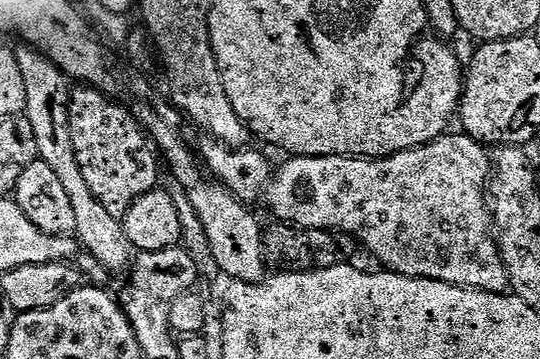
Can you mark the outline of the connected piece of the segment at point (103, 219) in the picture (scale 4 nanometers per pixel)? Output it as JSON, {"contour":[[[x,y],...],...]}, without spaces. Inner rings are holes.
{"contour":[[[62,126],[57,130],[54,140],[41,139],[39,157],[56,172],[56,176],[59,176],[60,182],[64,184],[64,190],[68,192],[69,199],[72,200],[72,208],[76,212],[74,234],[81,247],[85,252],[87,250],[104,269],[119,272],[125,266],[130,241],[121,221],[114,218],[112,212],[108,212],[108,208],[104,208],[104,204],[100,204],[100,200],[96,200],[96,196],[91,192],[90,185],[84,179],[84,174],[80,172],[78,157],[68,137],[69,129]]]}

